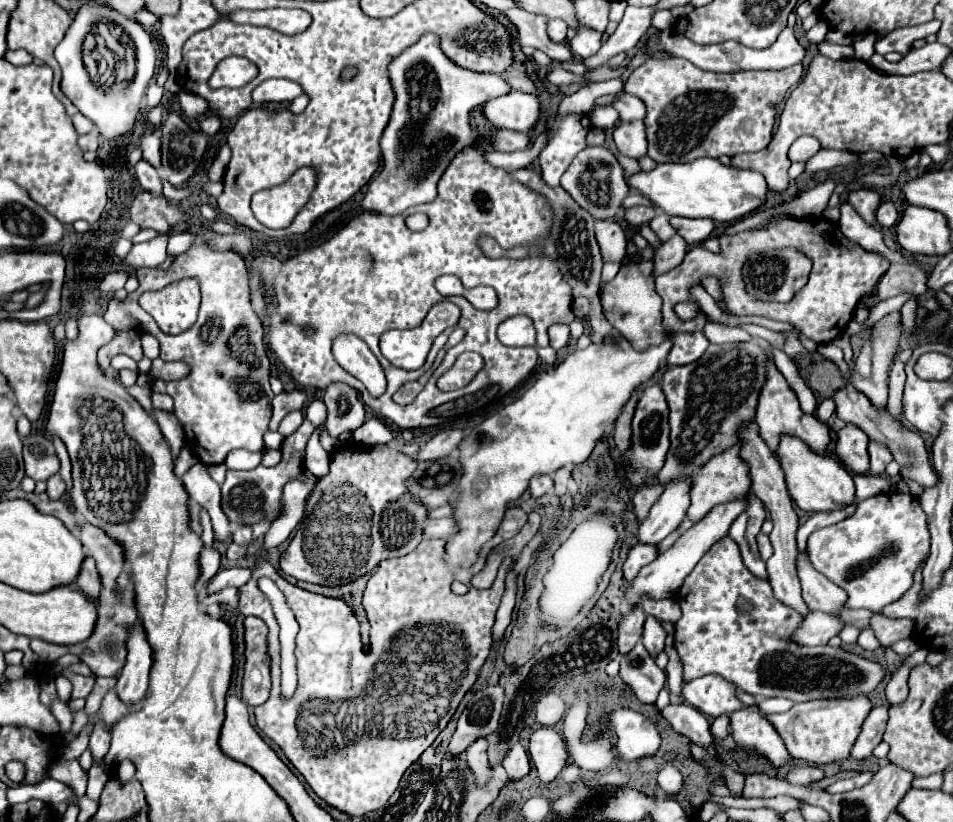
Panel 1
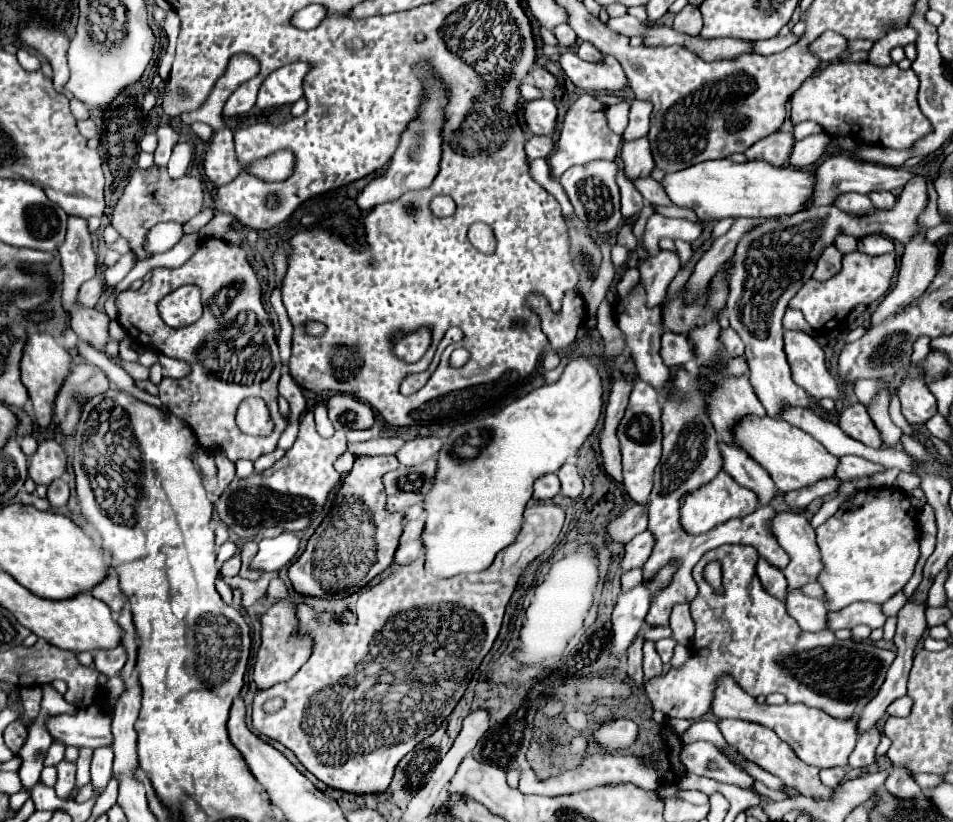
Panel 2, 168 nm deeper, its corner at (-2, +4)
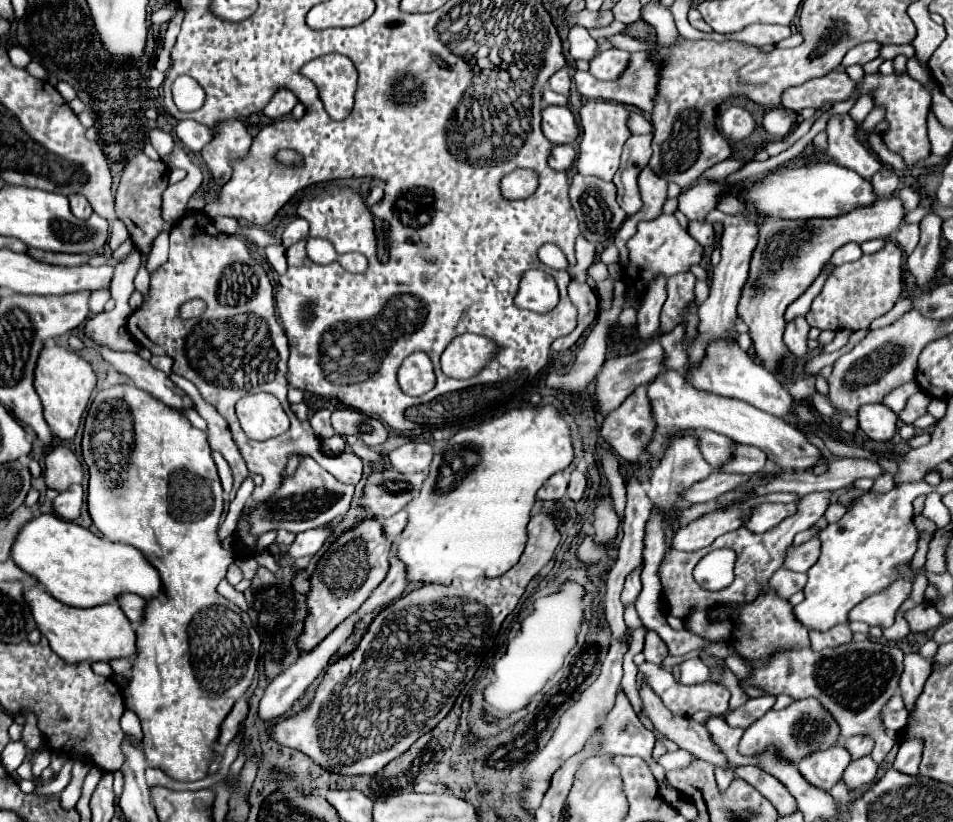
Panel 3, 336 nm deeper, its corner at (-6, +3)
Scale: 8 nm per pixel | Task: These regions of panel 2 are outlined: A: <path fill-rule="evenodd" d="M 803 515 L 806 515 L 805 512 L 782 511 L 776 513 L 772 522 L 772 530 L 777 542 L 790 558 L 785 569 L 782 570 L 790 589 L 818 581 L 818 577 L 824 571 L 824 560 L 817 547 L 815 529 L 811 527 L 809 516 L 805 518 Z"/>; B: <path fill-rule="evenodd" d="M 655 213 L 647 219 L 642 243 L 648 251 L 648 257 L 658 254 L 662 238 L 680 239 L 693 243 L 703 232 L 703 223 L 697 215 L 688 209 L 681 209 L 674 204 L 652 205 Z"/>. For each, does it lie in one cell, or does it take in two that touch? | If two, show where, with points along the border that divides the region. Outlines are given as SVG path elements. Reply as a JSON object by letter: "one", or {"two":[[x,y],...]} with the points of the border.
{"A":"one","B":{"two":[[655,213],[658,212],[673,217],[687,217],[698,222]]}}

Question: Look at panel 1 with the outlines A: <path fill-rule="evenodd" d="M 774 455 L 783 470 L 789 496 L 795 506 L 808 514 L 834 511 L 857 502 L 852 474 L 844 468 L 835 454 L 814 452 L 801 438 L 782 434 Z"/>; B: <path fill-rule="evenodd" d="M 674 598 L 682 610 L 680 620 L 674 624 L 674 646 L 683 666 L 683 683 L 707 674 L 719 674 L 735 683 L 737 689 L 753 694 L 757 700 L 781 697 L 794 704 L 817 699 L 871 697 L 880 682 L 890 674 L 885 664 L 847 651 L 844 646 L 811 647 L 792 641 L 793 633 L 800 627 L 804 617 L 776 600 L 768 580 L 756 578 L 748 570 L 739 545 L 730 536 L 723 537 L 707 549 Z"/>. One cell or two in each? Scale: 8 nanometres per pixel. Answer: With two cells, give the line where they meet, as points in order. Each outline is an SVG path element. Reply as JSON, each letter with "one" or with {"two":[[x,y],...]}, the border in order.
{"A":"one","B":"one"}

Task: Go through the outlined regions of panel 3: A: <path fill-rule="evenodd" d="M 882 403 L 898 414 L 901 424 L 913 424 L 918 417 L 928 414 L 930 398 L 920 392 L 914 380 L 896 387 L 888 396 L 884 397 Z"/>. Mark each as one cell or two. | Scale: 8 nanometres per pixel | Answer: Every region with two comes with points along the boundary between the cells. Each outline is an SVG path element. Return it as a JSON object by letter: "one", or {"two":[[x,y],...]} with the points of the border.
{"A":{"two":[[919,392],[914,393],[906,401],[898,414]]}}

